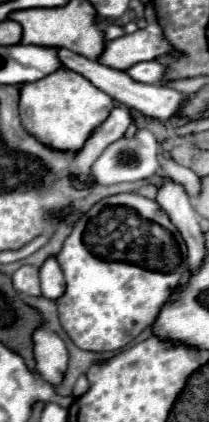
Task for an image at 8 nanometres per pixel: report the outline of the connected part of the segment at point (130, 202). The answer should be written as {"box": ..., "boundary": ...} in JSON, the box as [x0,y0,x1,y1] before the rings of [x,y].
{"box":[55,194,187,352],"boundary":[[[115,194],[79,218],[57,258],[67,284],[63,296],[55,300],[63,330],[81,350],[113,352],[153,324],[159,308],[181,284],[187,248],[155,200]]]}

